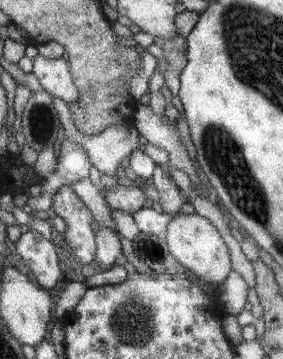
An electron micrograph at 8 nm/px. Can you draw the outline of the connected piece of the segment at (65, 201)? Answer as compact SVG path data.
M69 185L60 186L51 196L50 207L65 223L63 240L79 267L94 262L96 246L91 229L90 210L71 190Z

